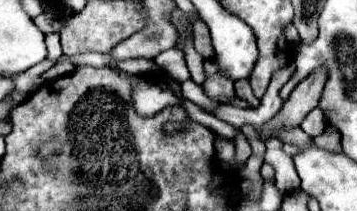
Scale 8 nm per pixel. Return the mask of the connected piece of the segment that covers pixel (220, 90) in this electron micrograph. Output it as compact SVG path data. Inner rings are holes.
M213 58L203 62L203 70L205 70L205 82L207 82L207 86L203 86L205 94L211 96L211 98L215 98L221 104L227 104L227 100L231 96L235 96L233 80L219 72L219 66L215 66Z

